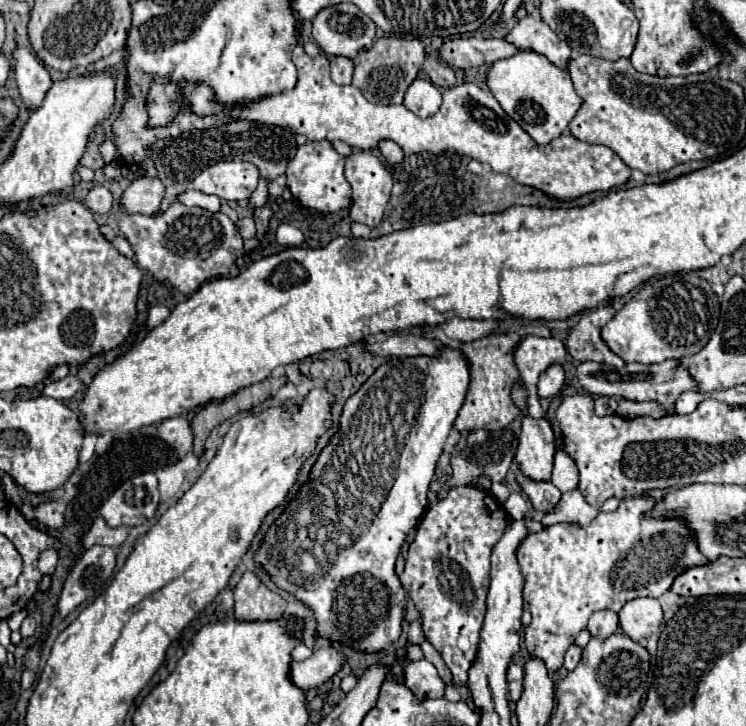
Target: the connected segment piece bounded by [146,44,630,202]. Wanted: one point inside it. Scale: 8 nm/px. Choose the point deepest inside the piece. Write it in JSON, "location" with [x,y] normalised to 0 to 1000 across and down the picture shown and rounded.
{"location":[630,165]}

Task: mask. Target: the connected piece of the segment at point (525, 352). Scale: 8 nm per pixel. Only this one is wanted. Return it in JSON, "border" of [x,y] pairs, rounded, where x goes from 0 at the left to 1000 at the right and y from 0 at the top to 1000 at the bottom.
{"border":[[[702,463],[692,482],[689,482],[689,501],[697,512],[700,526],[705,529],[708,540],[710,540],[710,562],[708,567],[718,576],[729,573],[724,554],[718,548],[718,529],[721,529],[721,518],[737,504],[737,501],[753,501],[759,490],[759,479],[753,474],[753,468],[748,466],[724,466],[724,463]]]}

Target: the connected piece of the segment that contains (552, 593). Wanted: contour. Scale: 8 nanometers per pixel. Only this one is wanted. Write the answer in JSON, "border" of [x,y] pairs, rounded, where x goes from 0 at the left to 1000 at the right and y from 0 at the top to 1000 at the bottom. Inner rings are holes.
{"border":[[[869,680],[836,686],[823,705],[804,705],[791,722],[740,722],[718,736],[710,736],[697,749],[694,774],[705,796],[702,826],[708,826],[708,837],[713,843],[713,857],[702,868],[702,882],[708,898],[727,906],[737,928],[753,917],[759,895],[767,890],[777,868],[786,865],[788,851],[799,840],[831,843],[831,837],[850,824],[885,824],[898,813],[903,796],[914,791],[914,785],[946,780],[949,769],[936,758],[930,730],[925,730],[920,713],[877,713],[871,711],[871,702],[879,694],[882,689]]]}

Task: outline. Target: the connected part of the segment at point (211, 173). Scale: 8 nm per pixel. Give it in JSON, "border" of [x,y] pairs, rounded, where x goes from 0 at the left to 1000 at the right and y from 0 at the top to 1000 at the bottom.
{"border":[[[292,223],[257,248],[257,259],[273,267],[290,267],[303,278],[332,275],[346,253],[346,231],[335,223]]]}

